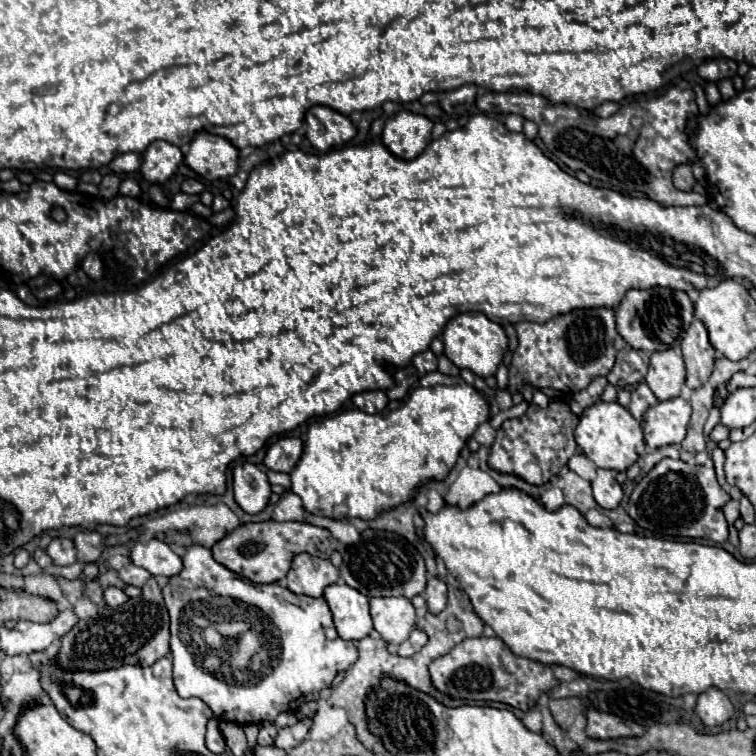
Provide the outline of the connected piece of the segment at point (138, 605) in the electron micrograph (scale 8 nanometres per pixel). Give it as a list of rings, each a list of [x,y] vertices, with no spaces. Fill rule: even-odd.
[[[154,576],[142,586],[142,596],[130,598],[118,608],[104,608],[98,616],[80,620],[62,640],[54,656],[54,664],[68,672],[98,672],[106,668],[120,668],[124,664],[150,666],[162,656],[170,654],[168,610],[162,600]]]

